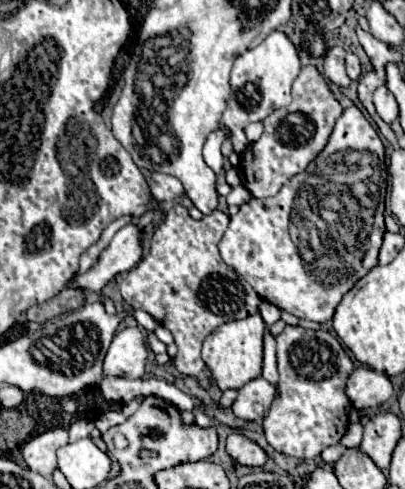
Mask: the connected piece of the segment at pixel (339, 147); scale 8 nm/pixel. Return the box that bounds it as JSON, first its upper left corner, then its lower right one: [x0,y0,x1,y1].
[320,105,384,159]

